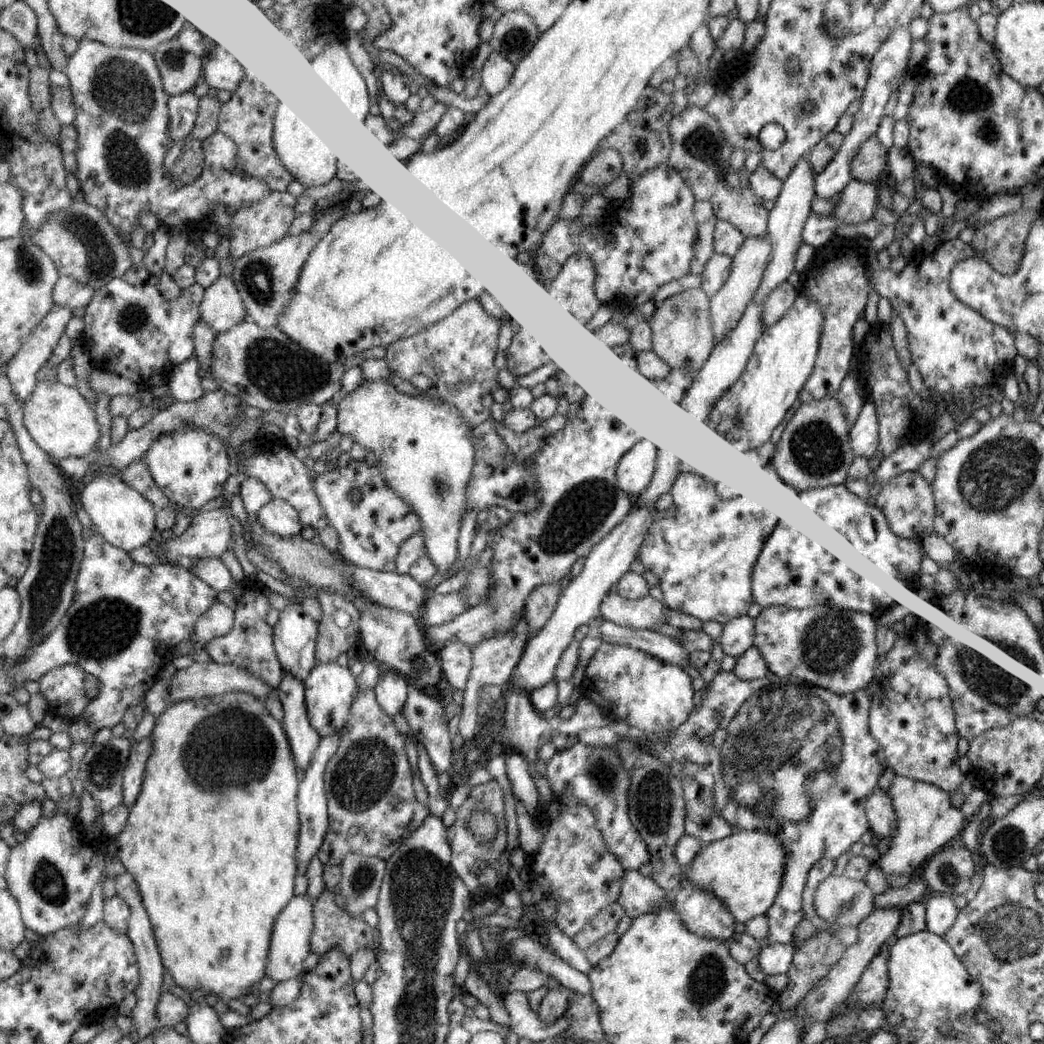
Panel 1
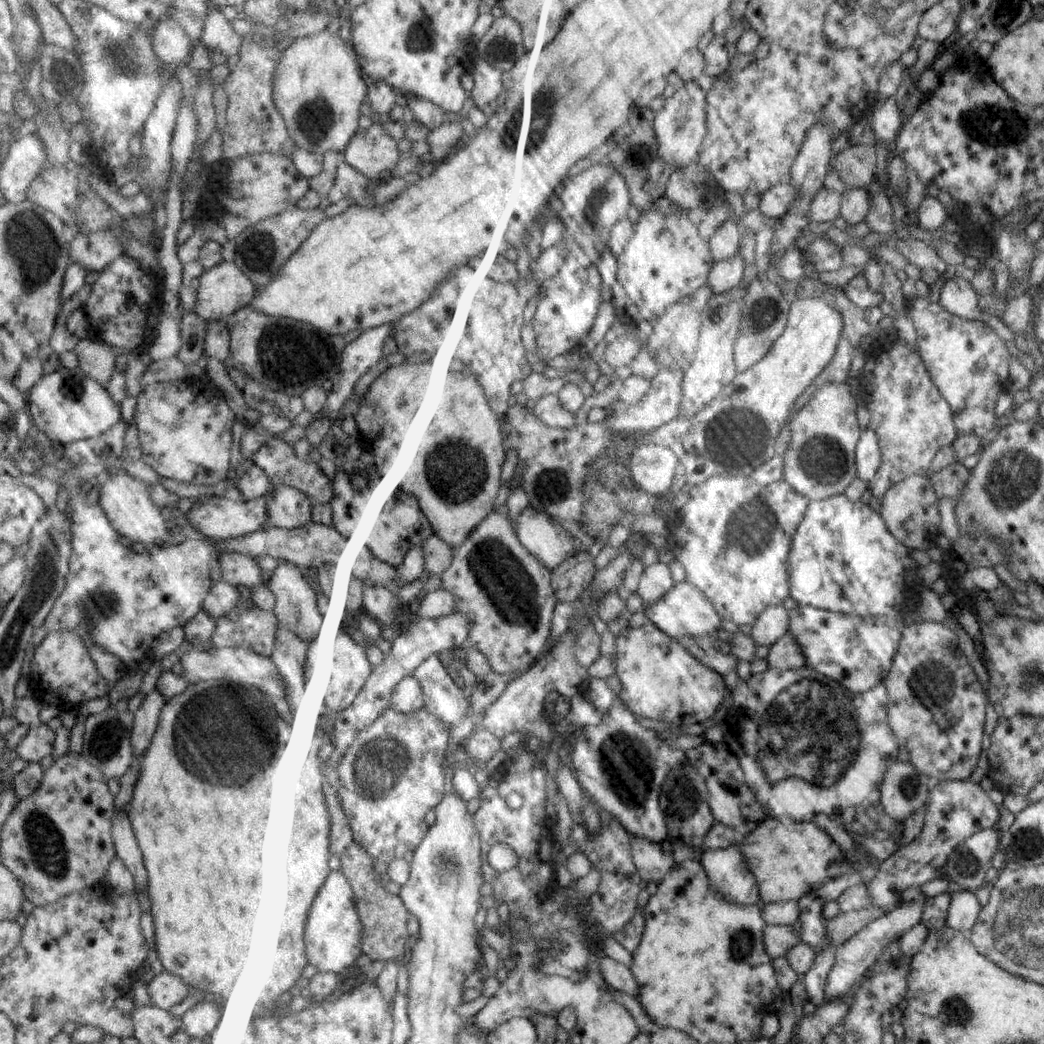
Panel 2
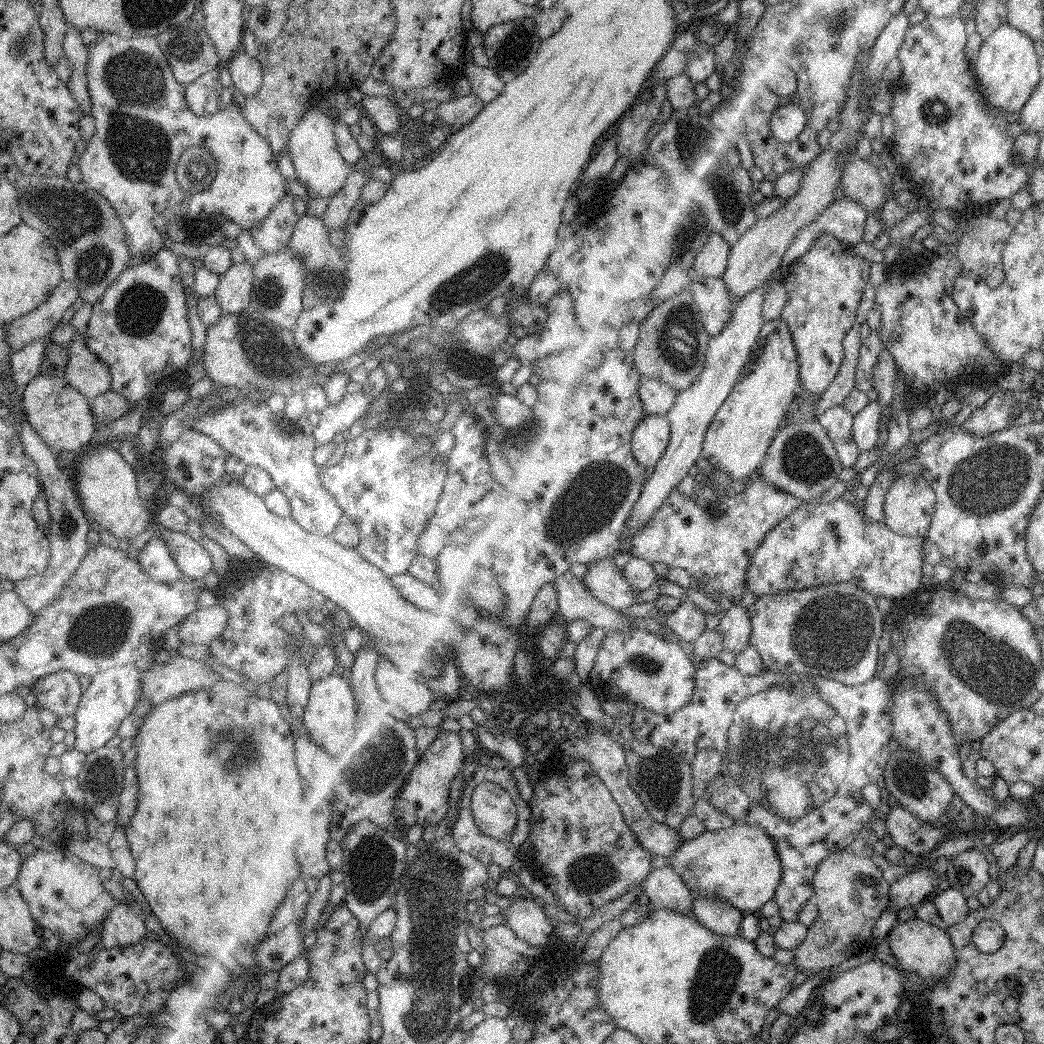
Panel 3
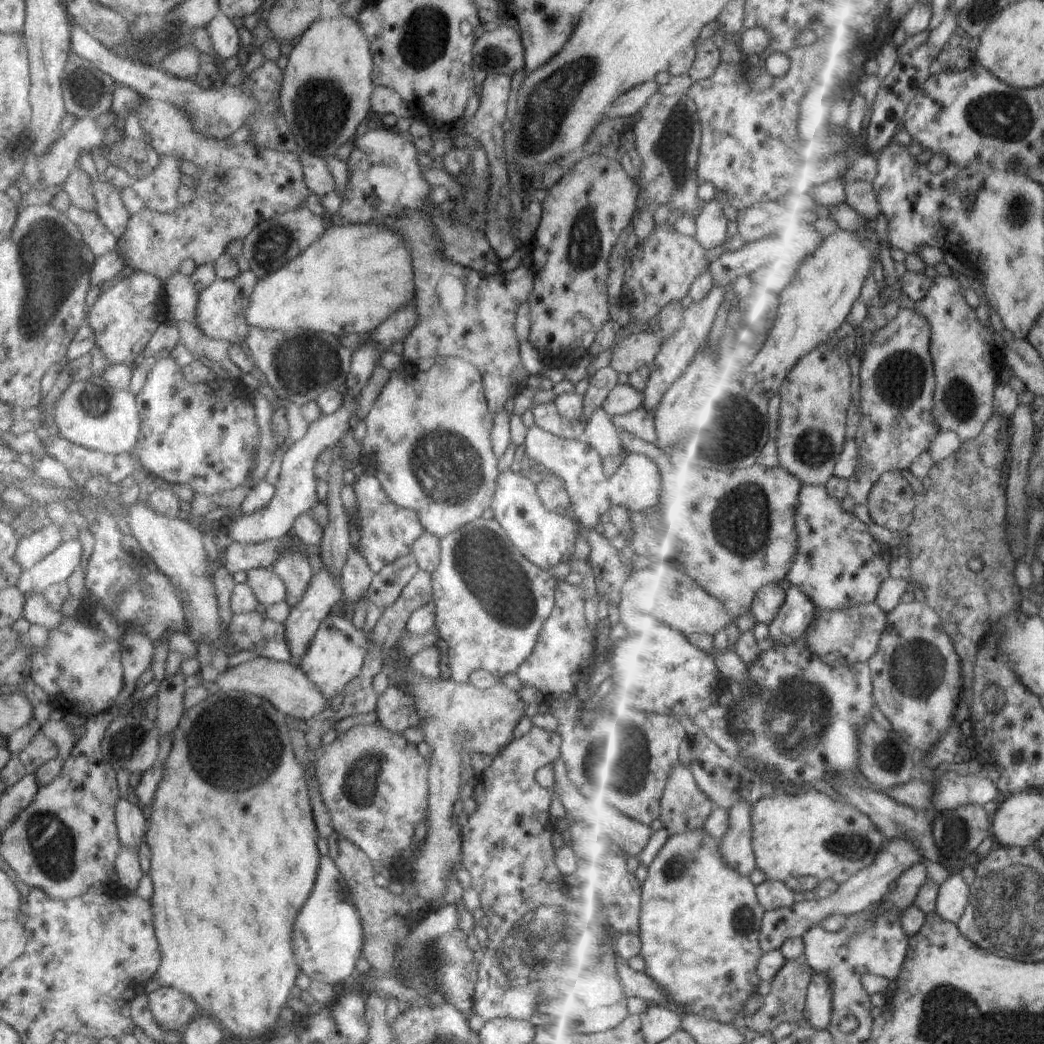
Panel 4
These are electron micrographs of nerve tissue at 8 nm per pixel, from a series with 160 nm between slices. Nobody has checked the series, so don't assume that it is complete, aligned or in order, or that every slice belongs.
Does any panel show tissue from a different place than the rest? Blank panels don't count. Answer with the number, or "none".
none

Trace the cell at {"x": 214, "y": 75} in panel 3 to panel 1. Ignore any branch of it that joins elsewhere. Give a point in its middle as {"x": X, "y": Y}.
{"x": 185, "y": 107}

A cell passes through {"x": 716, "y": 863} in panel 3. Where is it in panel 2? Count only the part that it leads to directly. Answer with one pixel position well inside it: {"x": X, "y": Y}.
{"x": 787, "y": 857}

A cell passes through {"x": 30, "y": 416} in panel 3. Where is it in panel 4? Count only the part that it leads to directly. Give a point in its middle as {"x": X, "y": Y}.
{"x": 92, "y": 413}

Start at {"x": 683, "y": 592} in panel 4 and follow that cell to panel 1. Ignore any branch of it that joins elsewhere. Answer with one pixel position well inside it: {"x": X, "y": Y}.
{"x": 647, "y": 614}

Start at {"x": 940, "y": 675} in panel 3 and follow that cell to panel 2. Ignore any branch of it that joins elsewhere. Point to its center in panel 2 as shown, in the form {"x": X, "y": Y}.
{"x": 1028, "y": 672}

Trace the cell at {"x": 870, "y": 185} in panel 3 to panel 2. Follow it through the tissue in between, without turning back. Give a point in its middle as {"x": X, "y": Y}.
{"x": 856, "y": 166}

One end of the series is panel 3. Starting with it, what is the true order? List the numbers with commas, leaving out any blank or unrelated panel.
3, 1, 2, 4

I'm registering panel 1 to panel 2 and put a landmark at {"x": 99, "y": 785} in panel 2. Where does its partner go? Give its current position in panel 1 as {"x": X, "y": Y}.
{"x": 102, "y": 801}

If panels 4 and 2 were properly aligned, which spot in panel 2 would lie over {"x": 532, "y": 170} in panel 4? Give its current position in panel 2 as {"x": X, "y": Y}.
{"x": 537, "y": 164}

